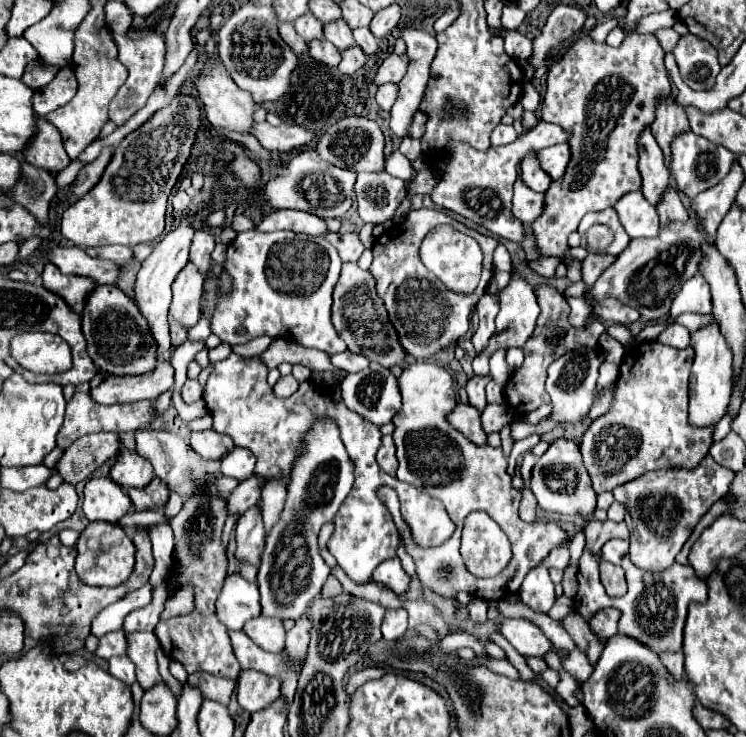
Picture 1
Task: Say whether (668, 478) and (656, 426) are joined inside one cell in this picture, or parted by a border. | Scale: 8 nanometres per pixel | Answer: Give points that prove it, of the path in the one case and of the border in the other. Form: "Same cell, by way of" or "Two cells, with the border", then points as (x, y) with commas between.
Two cells, with the border (613, 492), (616, 487), (624, 485), (624, 483), (628, 483), (632, 479), (637, 479), (648, 471), (693, 469), (709, 454)

